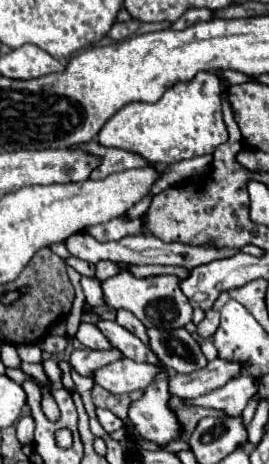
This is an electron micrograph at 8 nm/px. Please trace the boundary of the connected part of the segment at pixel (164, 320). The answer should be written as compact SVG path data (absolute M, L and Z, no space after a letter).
M122 270L118 276L104 280L102 290L104 290L104 302L108 308L132 312L146 328L176 330L186 326L192 320L192 306L178 286L178 276L134 278L130 272Z

